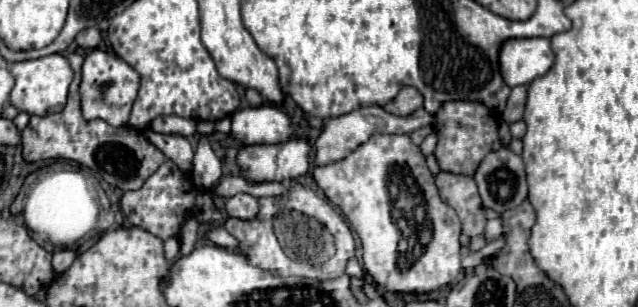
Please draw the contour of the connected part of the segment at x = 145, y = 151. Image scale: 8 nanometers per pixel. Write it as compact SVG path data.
M72 53L68 57L74 69L74 81L70 85L70 95L64 111L52 113L46 117L32 115L26 129L22 131L22 157L26 163L46 161L46 159L70 159L80 165L90 167L92 171L100 173L106 183L118 187L122 191L138 189L142 183L166 161L166 155L148 141L144 131L138 131L130 125L112 127L102 119L86 121L80 109L80 77L82 77L82 55Z

